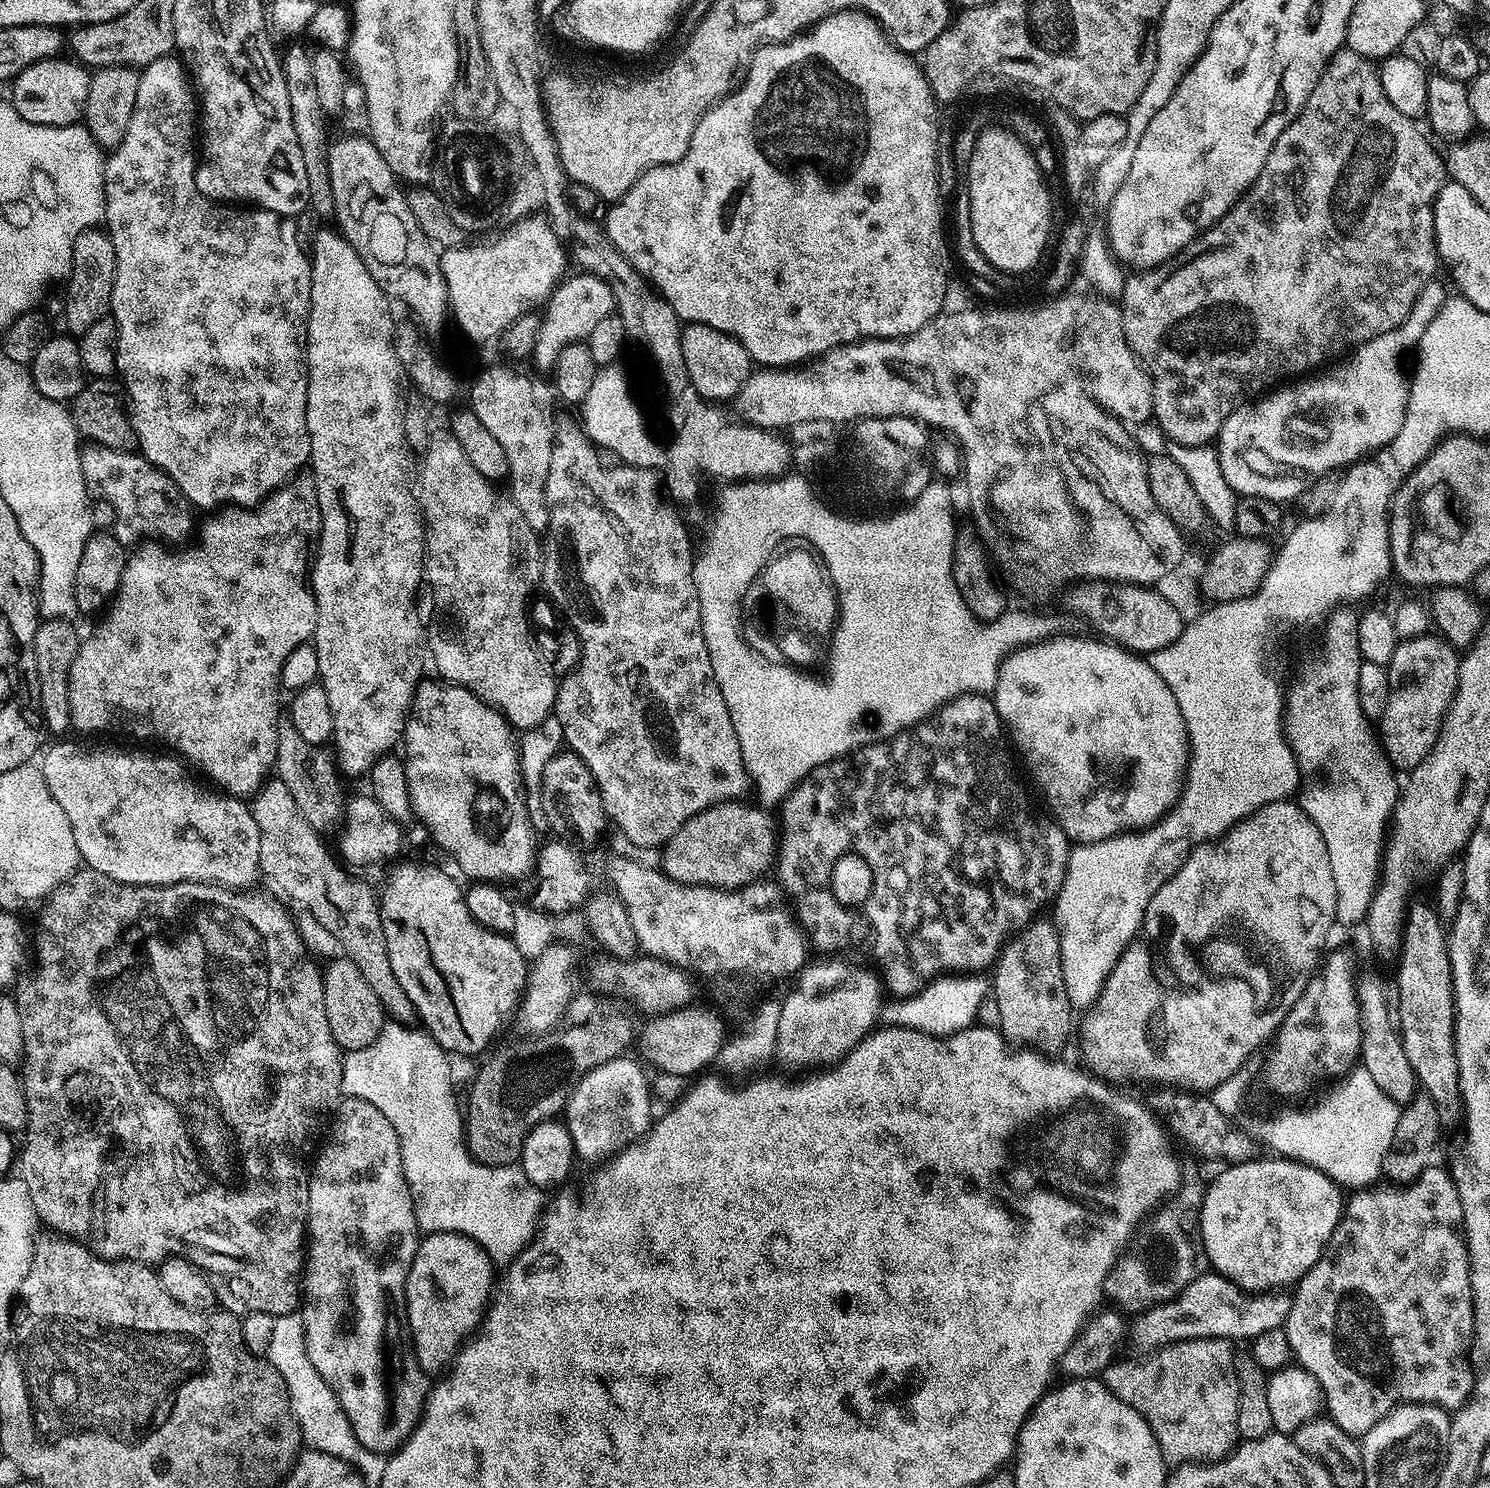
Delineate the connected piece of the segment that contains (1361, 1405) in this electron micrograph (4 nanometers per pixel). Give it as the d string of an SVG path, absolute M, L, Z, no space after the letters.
M1433 1166L1411 1184L1380 1187L1369 1186L1353 1191L1347 1197L1338 1226L1324 1247L1324 1253L1295 1285L1296 1294L1291 1297L1288 1319L1283 1324L1295 1363L1314 1374L1318 1382L1327 1415L1338 1427L1346 1430L1346 1434L1357 1438L1364 1437L1397 1404L1436 1404L1445 1410L1459 1408L1466 1399L1464 1375L1467 1377L1470 1372L1466 1357L1472 1347L1472 1287L1468 1277L1468 1245L1462 1235L1464 1215L1456 1182L1445 1169L1443 1172L1439 1166Z

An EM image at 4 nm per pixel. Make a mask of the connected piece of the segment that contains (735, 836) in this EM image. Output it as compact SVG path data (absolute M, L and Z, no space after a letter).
M729 802L726 804L715 804L698 813L697 816L689 818L685 824L677 828L675 834L670 837L667 844L663 845L664 864L662 871L674 882L679 884L697 884L703 888L743 888L751 884L764 871L771 869L774 864L774 855L778 843L778 828L767 816L765 809L760 806L751 808L745 802Z

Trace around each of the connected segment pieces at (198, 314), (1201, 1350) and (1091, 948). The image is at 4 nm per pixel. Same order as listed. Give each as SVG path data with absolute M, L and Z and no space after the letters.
M166 55L150 62L142 68L138 82L138 96L134 103L134 112L130 117L130 124L119 145L111 149L110 155L104 162L104 218L108 237L114 242L114 258L116 259L116 277L112 291L112 307L110 314L116 319L116 372L118 380L123 385L127 403L130 405L130 419L137 434L139 455L145 456L155 468L161 468L167 476L180 487L180 492L189 504L197 509L215 509L217 506L255 506L266 497L272 495L278 488L283 488L289 480L301 471L300 468L312 459L312 443L306 426L306 402L308 401L308 311L310 310L310 290L312 289L312 266L309 253L300 245L300 236L296 233L297 221L292 218L279 216L277 212L268 212L265 208L249 210L244 206L225 206L223 203L207 200L196 185L196 170L198 167L198 148L194 141L198 136L198 100L194 95L193 85L190 83L189 73L183 63L175 55Z
M1184 1340L1178 1341L1168 1348L1162 1349L1156 1355L1151 1355L1141 1359L1139 1362L1130 1362L1134 1364L1120 1364L1121 1362L1113 1363L1111 1366L1104 1369L1102 1379L1104 1385L1110 1389L1120 1399L1121 1405L1126 1408L1132 1408L1143 1418L1150 1426L1150 1430L1154 1434L1154 1438L1158 1442L1160 1452L1164 1456L1164 1463L1168 1466L1179 1466L1182 1464L1199 1464L1201 1462L1215 1462L1223 1460L1228 1453L1235 1449L1238 1443L1236 1427L1238 1426L1238 1398L1240 1397L1240 1387L1238 1386L1238 1378L1236 1377L1236 1353L1231 1340Z
M1140 830L1135 831L1133 836L1135 844L1112 844L1109 840L1103 840L1090 845L1076 844L1069 851L1064 881L1054 901L1054 909L1056 908L1054 923L1056 932L1060 935L1062 978L1066 982L1066 994L1073 1009L1087 1010L1098 999L1102 986L1114 970L1118 958L1136 939L1144 924L1144 905L1150 902L1148 892L1158 894L1160 889L1146 880L1148 868L1156 866L1156 860L1148 860L1146 844L1142 844L1142 860L1140 860Z

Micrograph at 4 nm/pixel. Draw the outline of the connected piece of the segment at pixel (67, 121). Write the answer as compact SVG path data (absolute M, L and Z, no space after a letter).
M64 59L39 60L11 81L10 103L16 107L18 114L22 114L22 118L26 118L26 122L55 128L81 123L92 76L84 64Z

